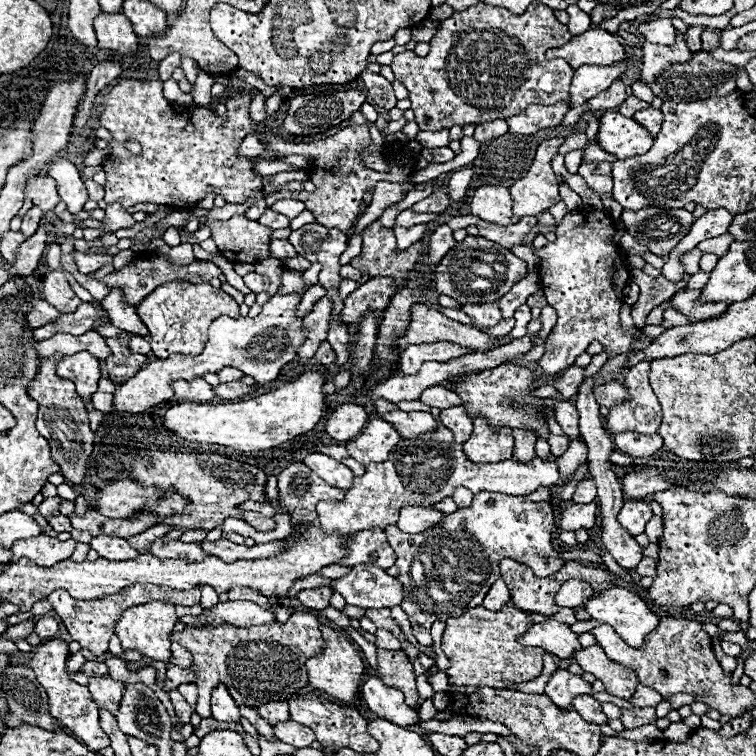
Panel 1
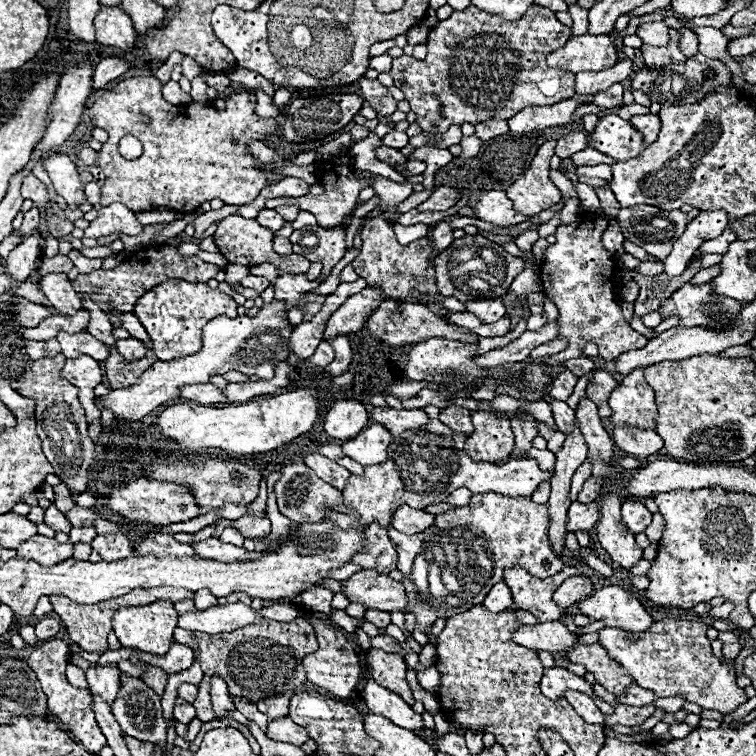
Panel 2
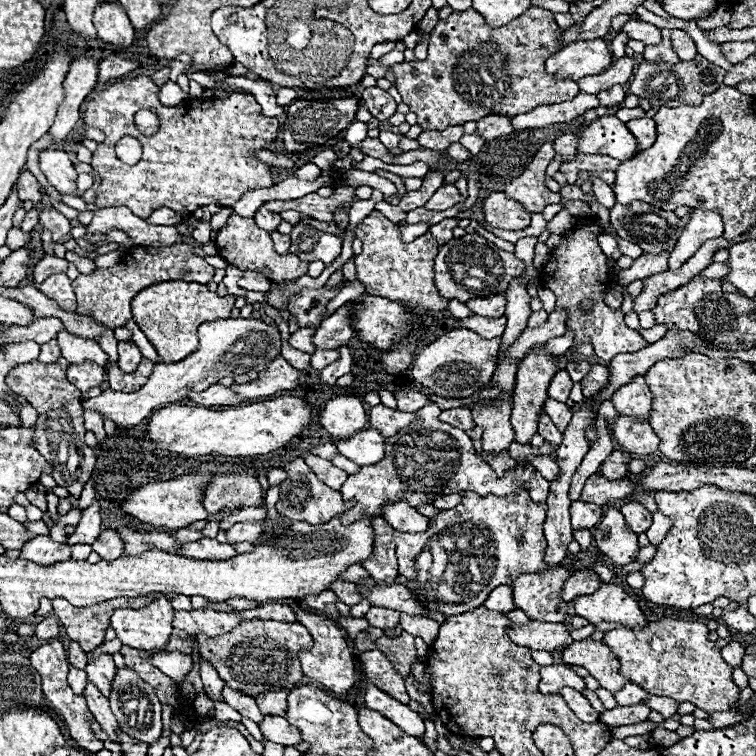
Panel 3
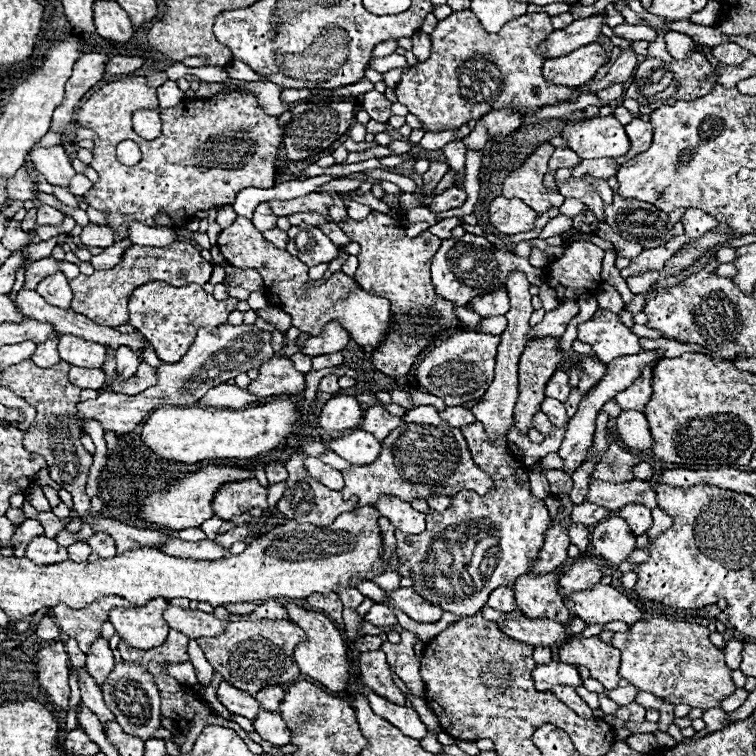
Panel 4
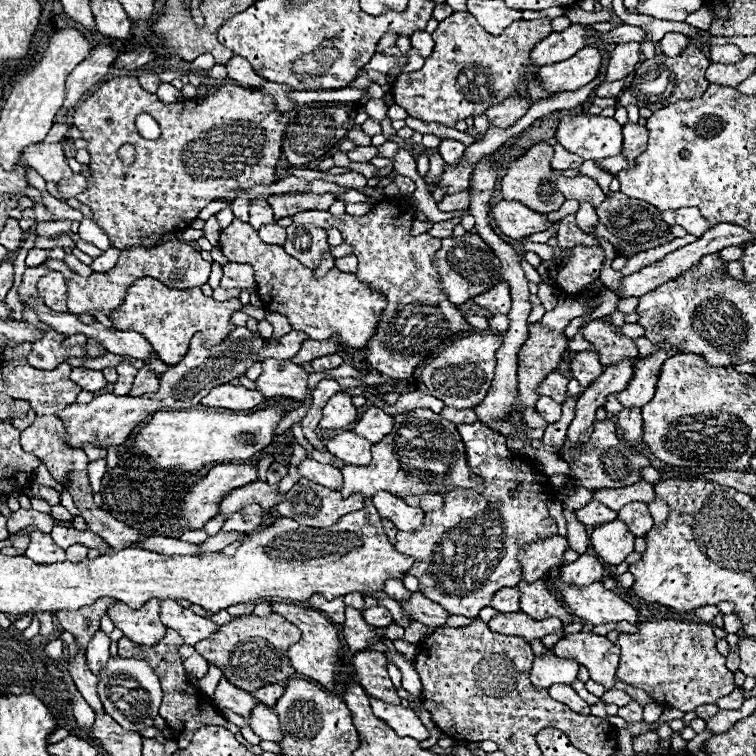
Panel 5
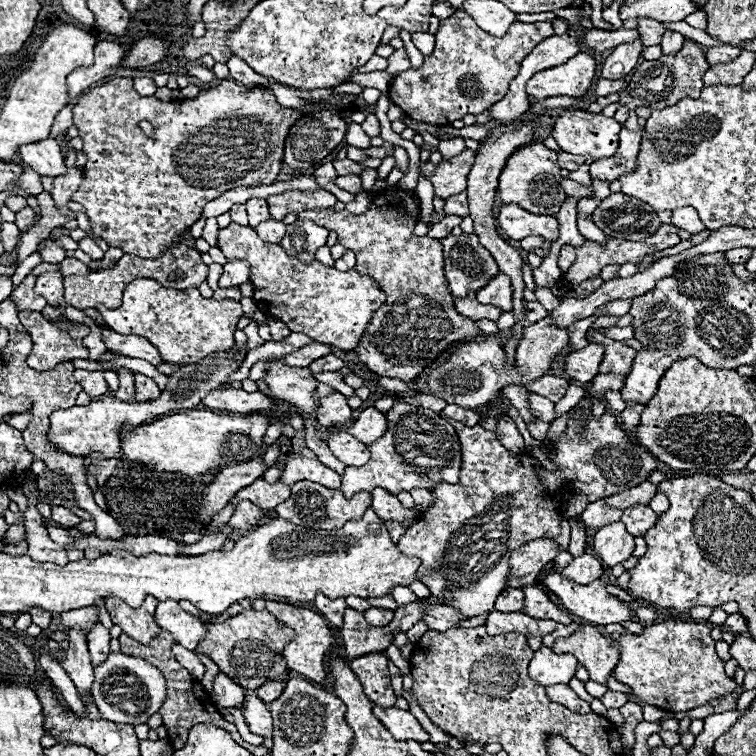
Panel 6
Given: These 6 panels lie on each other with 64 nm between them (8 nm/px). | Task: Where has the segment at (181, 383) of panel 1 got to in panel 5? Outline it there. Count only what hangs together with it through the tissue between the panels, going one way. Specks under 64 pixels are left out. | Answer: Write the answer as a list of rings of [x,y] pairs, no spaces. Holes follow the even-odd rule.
[[[222,384],[212,388],[210,394],[204,396],[202,400],[204,406],[226,408],[226,410],[252,410],[262,402],[264,402],[264,396],[260,392],[248,390],[242,386],[232,386],[232,384]]]

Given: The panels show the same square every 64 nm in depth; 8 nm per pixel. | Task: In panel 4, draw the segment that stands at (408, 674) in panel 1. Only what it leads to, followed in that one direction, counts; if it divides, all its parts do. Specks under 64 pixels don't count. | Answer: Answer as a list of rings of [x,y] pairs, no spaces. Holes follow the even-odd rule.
[[[380,650],[362,652],[358,662],[360,662],[362,680],[370,690],[374,690],[376,694],[380,694],[388,700],[394,700],[394,704],[406,702],[402,690],[394,684],[394,678],[392,678],[392,672],[390,672],[384,652],[380,652]]]

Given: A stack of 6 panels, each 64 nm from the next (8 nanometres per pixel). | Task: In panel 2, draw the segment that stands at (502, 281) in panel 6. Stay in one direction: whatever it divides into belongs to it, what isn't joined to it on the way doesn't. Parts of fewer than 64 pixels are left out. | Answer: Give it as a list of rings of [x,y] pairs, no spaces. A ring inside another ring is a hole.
[[[496,298],[496,300],[472,300],[472,302],[466,302],[466,310],[486,323],[498,322],[502,318],[502,314],[504,314],[502,298]]]

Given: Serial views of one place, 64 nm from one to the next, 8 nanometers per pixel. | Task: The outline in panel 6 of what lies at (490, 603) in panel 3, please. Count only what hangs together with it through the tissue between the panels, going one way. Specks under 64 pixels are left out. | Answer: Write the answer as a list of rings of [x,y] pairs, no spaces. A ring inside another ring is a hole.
[[[506,588],[498,594],[494,610],[498,612],[520,612],[524,606],[524,594],[520,588]]]

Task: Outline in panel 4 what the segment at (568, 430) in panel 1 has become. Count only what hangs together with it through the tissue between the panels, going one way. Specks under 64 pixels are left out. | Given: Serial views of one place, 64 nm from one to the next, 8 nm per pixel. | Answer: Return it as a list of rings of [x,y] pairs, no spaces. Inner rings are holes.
[[[546,398],[544,404],[542,404],[542,412],[550,418],[550,422],[558,428],[566,426],[568,424],[568,414],[566,414],[566,406],[558,400],[552,400],[552,398]]]

